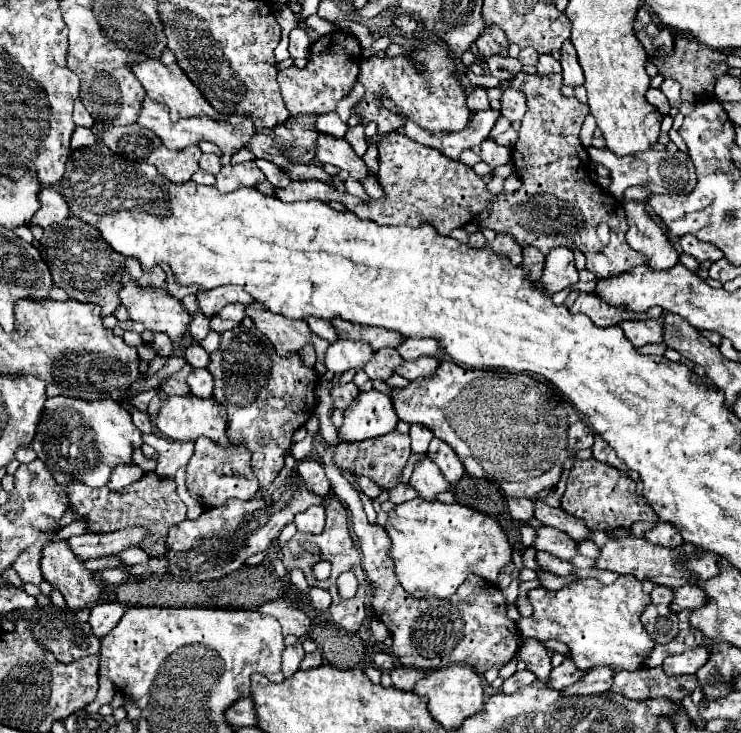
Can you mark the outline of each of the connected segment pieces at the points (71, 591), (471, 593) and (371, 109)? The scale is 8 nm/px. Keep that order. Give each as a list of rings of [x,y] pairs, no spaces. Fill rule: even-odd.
[[[48,541],[44,545],[42,575],[64,595],[66,605],[74,611],[96,605],[104,589],[104,585],[92,581],[92,573],[82,563],[66,541]]]
[[[322,379],[316,389],[316,415],[320,419],[320,433],[330,447],[326,447],[322,455],[322,465],[326,471],[326,477],[332,483],[332,491],[338,495],[338,499],[348,507],[351,513],[350,521],[352,531],[356,533],[360,541],[362,551],[362,567],[366,571],[368,581],[374,585],[374,597],[372,607],[376,617],[388,627],[394,639],[394,655],[404,667],[414,667],[422,671],[430,669],[442,669],[446,665],[466,665],[480,675],[488,671],[492,665],[504,665],[508,663],[518,647],[520,647],[520,633],[516,629],[516,623],[508,619],[506,615],[506,599],[502,591],[482,579],[480,575],[468,575],[468,581],[460,585],[460,589],[448,597],[448,599],[418,599],[404,591],[400,581],[396,579],[392,559],[388,557],[390,537],[386,535],[384,527],[378,523],[370,523],[366,519],[360,495],[352,489],[352,485],[342,477],[340,467],[334,463],[334,451],[338,445],[338,431],[330,421],[332,415],[332,383],[328,379]]]
[[[430,45],[424,51],[414,51],[414,59],[424,65],[422,73],[416,73],[406,57],[368,57],[360,61],[358,81],[364,85],[364,97],[354,107],[360,123],[374,122],[378,133],[392,133],[402,128],[406,117],[432,135],[442,131],[462,131],[468,123],[470,109],[466,107],[466,95],[456,77],[454,59],[448,57],[448,49],[444,49],[444,45]],[[383,99],[390,99],[401,115],[385,107]]]

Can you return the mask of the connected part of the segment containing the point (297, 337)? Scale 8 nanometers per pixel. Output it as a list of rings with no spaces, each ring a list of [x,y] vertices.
[[[256,303],[246,305],[246,317],[250,317],[254,321],[254,327],[270,339],[280,357],[300,351],[304,345],[310,343],[312,331],[304,319],[280,317],[278,313],[264,311]]]

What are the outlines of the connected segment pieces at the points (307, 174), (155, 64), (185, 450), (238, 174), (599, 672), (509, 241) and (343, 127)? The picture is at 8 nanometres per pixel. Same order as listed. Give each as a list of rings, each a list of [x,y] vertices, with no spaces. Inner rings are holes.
[[[294,165],[292,169],[286,169],[292,181],[308,181],[308,179],[318,179],[328,185],[334,185],[332,175],[328,175],[320,165]]]
[[[146,59],[146,61],[140,61],[140,63],[138,61],[128,63],[128,67],[136,75],[136,79],[142,83],[148,97],[156,99],[156,103],[164,103],[168,107],[172,121],[178,121],[178,119],[184,119],[184,117],[196,117],[200,113],[208,113],[212,117],[224,117],[208,105],[208,101],[202,97],[202,93],[192,85],[192,81],[188,81],[186,73],[176,63],[164,65],[158,59]]]
[[[150,433],[150,435],[142,435],[144,443],[152,445],[158,453],[160,453],[160,459],[158,459],[158,475],[160,477],[174,477],[174,473],[186,465],[194,453],[194,443],[188,441],[188,443],[176,443],[176,441],[168,441],[156,433]]]
[[[228,163],[216,175],[216,189],[220,193],[230,193],[238,187],[254,187],[264,181],[264,173],[256,167],[256,163]]]
[[[596,667],[596,669],[588,671],[574,685],[564,687],[560,691],[560,695],[564,695],[564,693],[566,693],[566,697],[570,697],[570,695],[598,695],[602,691],[608,691],[608,685],[612,683],[612,673],[614,673],[614,669],[610,669],[610,667]]]
[[[498,233],[496,239],[490,243],[490,247],[496,251],[496,253],[504,253],[514,265],[520,265],[522,263],[522,247],[506,233]]]
[[[336,112],[320,115],[316,120],[316,130],[329,133],[337,138],[344,137],[348,126]]]

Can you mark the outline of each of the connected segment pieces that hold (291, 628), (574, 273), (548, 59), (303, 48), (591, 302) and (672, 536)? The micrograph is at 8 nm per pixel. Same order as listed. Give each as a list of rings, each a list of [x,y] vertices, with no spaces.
[[[276,599],[276,601],[270,601],[270,603],[262,605],[260,613],[276,617],[282,625],[282,635],[302,637],[310,629],[310,617],[300,607],[290,605],[284,599]]]
[[[554,247],[546,255],[544,273],[540,279],[548,293],[558,293],[578,283],[578,269],[574,267],[574,253],[568,247]]]
[[[540,55],[540,61],[538,61],[536,69],[538,69],[538,73],[544,73],[544,75],[548,75],[548,73],[560,73],[562,71],[560,61],[556,61],[552,55]]]
[[[296,27],[292,33],[290,33],[290,55],[294,59],[298,57],[308,57],[308,51],[310,51],[310,41],[306,37],[306,31]]]
[[[580,293],[576,303],[570,307],[570,311],[588,315],[598,327],[610,327],[610,325],[618,325],[620,321],[626,321],[626,319],[646,319],[648,317],[648,313],[638,315],[630,309],[608,305],[598,295],[590,295],[590,293]]]
[[[660,521],[654,529],[650,529],[646,535],[644,535],[646,541],[654,543],[654,545],[660,545],[660,547],[668,547],[668,549],[674,549],[676,545],[682,543],[680,539],[680,533],[676,529],[676,525],[672,523],[666,523],[666,521]]]

